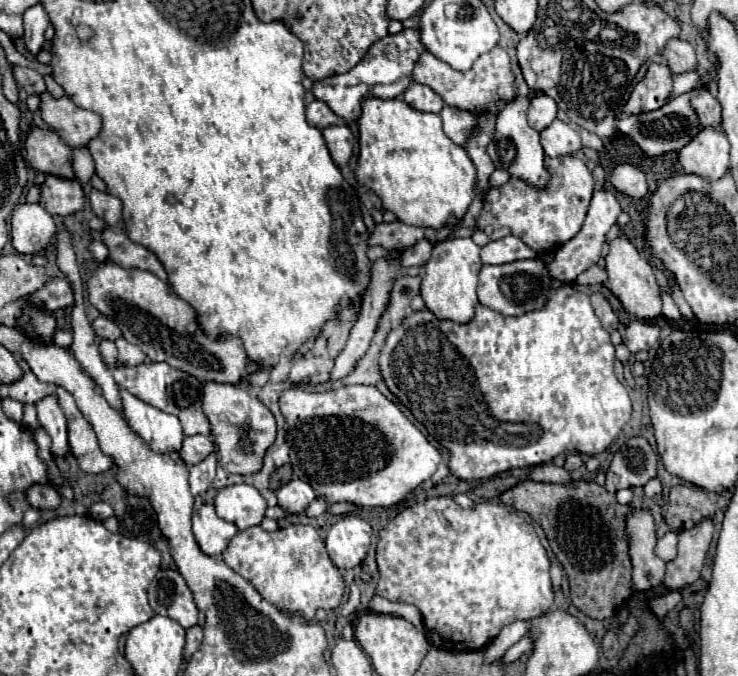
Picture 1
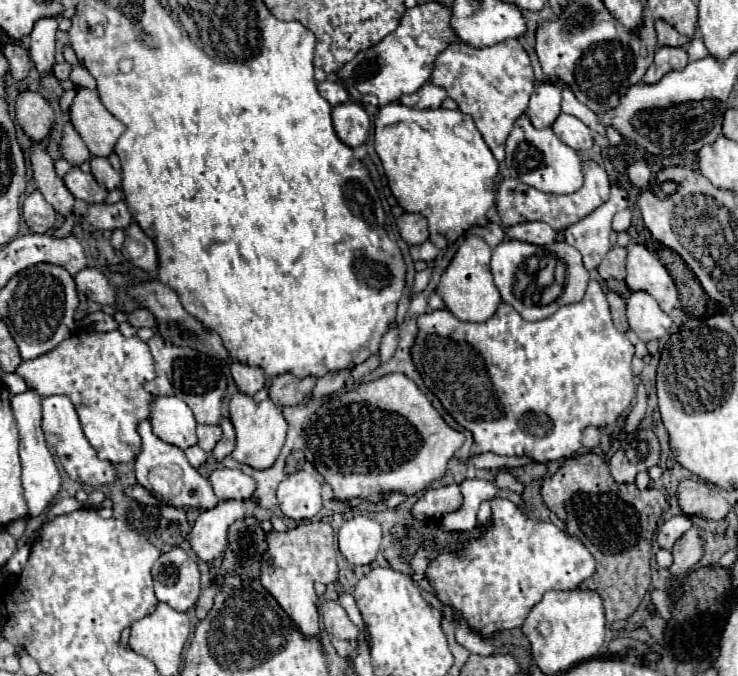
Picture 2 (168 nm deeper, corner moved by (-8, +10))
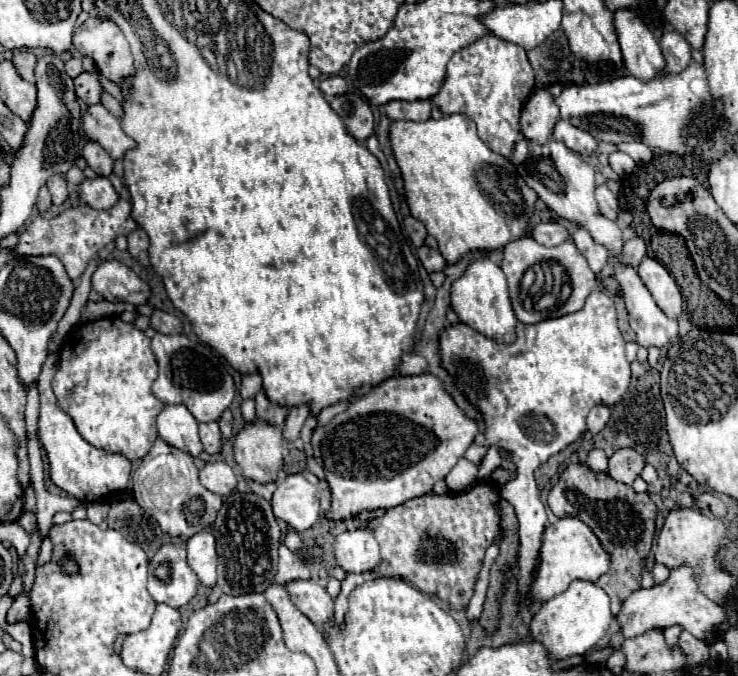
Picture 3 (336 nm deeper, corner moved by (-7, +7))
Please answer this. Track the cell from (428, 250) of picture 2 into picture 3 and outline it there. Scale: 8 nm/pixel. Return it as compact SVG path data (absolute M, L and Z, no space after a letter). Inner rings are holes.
M421 246L417 250L417 256L419 256L419 260L421 260L421 264L425 266L427 272L439 272L439 270L443 270L447 266L443 256L437 250L431 250L427 246Z

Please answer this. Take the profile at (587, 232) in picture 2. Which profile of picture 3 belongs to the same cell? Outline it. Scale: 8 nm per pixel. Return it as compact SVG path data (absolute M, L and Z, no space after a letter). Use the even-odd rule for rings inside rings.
M579 228L575 234L573 234L573 242L577 246L577 250L587 258L589 262L589 268L597 274L601 272L601 268L607 264L607 250L601 246L601 244L595 244L589 236L587 230Z

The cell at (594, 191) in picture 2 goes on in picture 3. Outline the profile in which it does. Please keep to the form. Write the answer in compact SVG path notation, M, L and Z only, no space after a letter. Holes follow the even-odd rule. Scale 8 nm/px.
M597 186L595 198L599 202L601 214L607 216L609 220L615 220L617 214L619 214L619 200L617 200L617 196L607 186Z

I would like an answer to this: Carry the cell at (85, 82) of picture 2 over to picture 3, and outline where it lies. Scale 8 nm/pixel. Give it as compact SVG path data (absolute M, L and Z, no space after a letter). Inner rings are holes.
M105 92L105 94L101 96L101 104L103 104L103 106L105 106L113 116L117 116L117 118L123 116L123 106L121 106L121 102L117 102L111 94Z

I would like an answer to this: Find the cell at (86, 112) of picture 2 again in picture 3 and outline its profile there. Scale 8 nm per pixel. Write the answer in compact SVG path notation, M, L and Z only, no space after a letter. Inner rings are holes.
M103 104L89 106L83 116L83 130L91 140L99 142L113 160L121 160L127 150L135 148L135 140L123 132L121 122Z

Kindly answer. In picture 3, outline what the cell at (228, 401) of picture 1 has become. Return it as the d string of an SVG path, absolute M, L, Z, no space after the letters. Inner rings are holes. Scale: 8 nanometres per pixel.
M253 422L235 436L235 460L241 474L259 484L279 478L283 466L283 434L279 426Z

